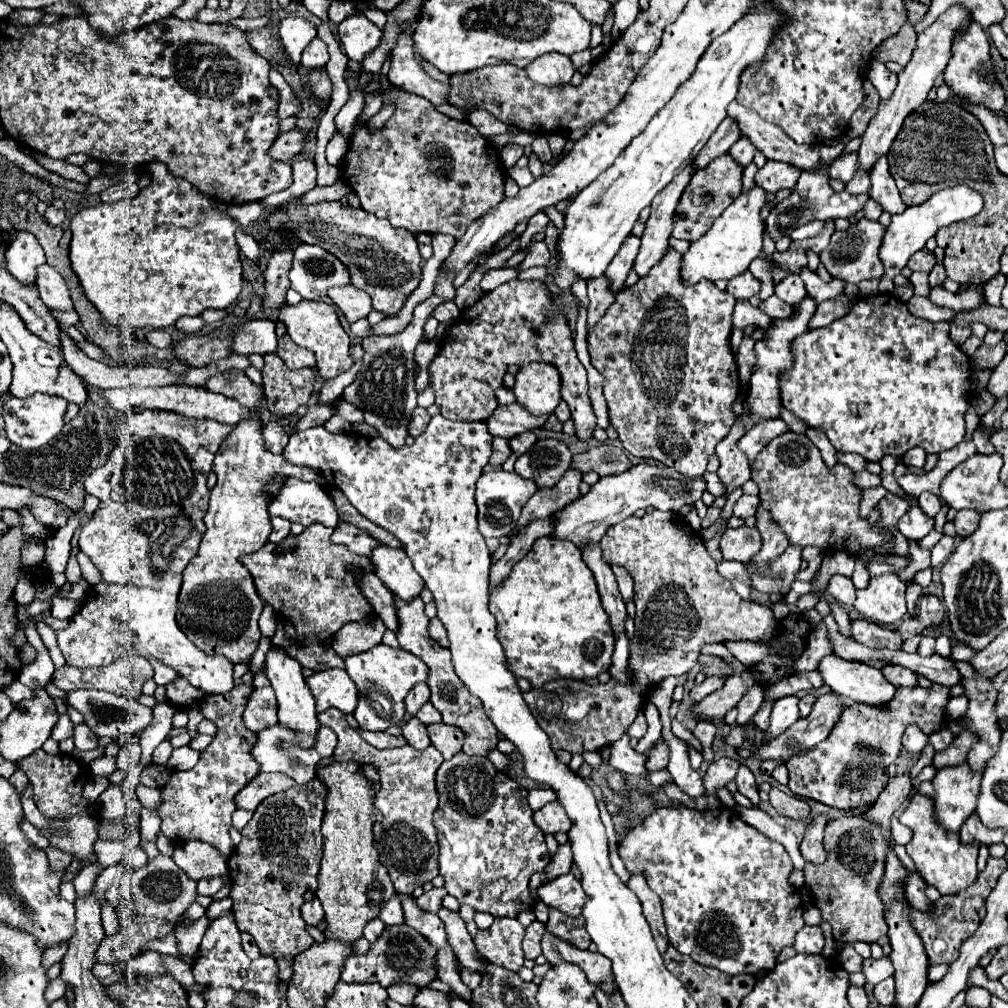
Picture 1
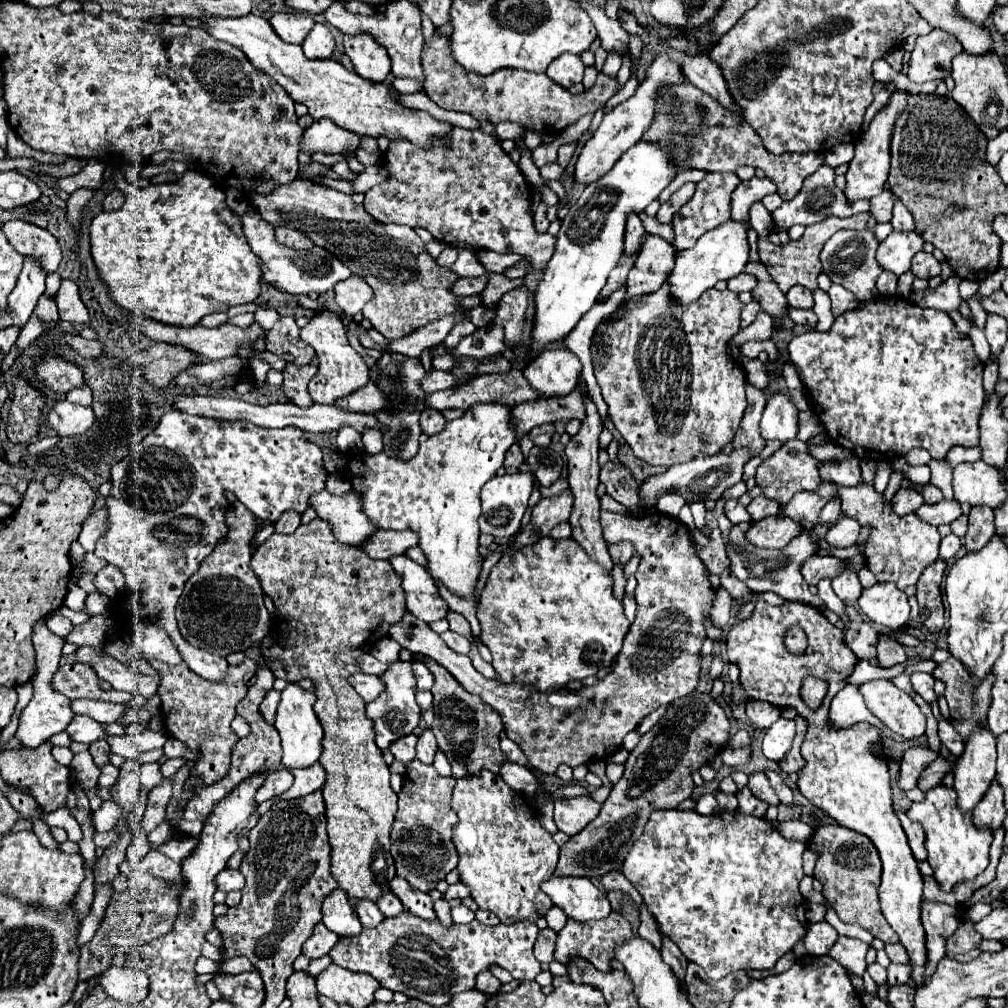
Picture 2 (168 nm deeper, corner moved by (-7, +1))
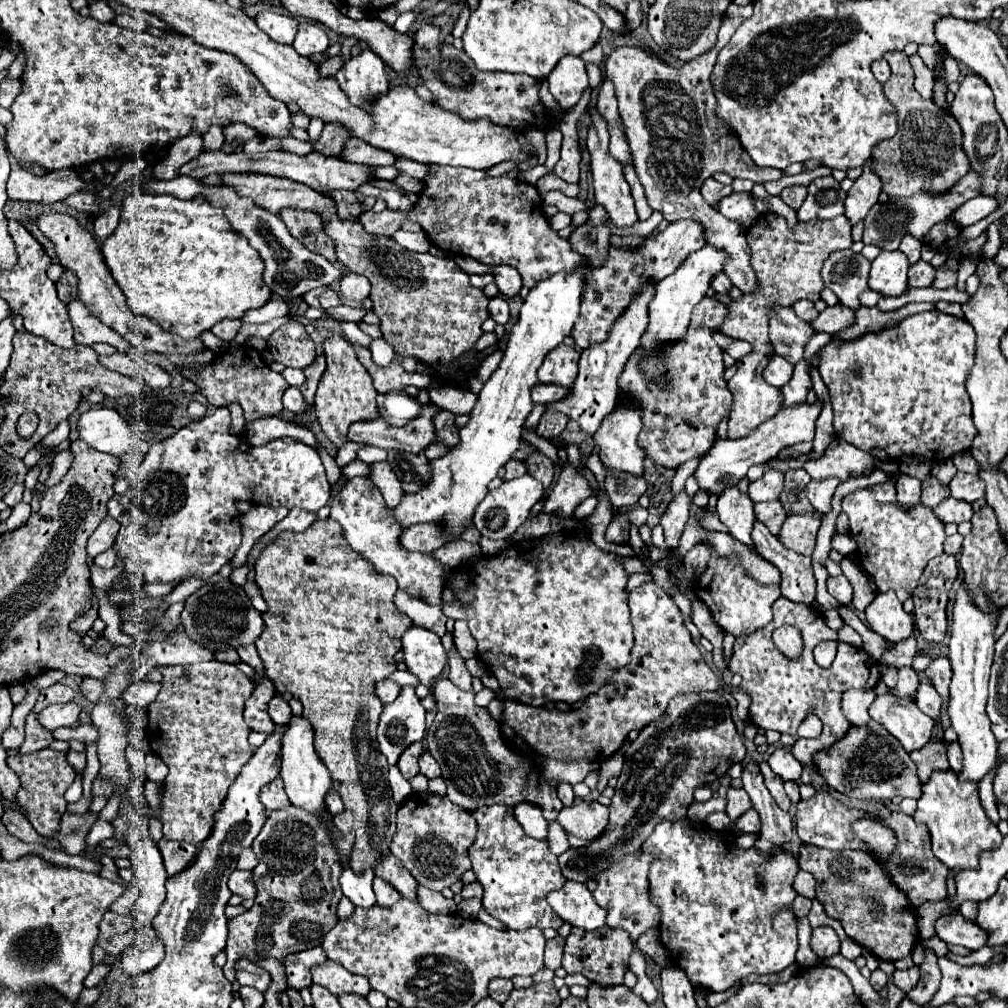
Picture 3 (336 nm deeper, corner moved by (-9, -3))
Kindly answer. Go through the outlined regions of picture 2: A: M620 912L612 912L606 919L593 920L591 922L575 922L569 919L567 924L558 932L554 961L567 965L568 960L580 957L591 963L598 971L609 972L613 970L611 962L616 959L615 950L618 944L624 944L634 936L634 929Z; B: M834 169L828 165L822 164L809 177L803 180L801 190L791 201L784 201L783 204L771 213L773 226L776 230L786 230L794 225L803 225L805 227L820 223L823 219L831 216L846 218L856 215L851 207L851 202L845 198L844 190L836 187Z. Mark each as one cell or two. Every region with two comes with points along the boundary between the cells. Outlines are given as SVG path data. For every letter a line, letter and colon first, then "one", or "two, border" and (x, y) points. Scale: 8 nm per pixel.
A: one
B: one

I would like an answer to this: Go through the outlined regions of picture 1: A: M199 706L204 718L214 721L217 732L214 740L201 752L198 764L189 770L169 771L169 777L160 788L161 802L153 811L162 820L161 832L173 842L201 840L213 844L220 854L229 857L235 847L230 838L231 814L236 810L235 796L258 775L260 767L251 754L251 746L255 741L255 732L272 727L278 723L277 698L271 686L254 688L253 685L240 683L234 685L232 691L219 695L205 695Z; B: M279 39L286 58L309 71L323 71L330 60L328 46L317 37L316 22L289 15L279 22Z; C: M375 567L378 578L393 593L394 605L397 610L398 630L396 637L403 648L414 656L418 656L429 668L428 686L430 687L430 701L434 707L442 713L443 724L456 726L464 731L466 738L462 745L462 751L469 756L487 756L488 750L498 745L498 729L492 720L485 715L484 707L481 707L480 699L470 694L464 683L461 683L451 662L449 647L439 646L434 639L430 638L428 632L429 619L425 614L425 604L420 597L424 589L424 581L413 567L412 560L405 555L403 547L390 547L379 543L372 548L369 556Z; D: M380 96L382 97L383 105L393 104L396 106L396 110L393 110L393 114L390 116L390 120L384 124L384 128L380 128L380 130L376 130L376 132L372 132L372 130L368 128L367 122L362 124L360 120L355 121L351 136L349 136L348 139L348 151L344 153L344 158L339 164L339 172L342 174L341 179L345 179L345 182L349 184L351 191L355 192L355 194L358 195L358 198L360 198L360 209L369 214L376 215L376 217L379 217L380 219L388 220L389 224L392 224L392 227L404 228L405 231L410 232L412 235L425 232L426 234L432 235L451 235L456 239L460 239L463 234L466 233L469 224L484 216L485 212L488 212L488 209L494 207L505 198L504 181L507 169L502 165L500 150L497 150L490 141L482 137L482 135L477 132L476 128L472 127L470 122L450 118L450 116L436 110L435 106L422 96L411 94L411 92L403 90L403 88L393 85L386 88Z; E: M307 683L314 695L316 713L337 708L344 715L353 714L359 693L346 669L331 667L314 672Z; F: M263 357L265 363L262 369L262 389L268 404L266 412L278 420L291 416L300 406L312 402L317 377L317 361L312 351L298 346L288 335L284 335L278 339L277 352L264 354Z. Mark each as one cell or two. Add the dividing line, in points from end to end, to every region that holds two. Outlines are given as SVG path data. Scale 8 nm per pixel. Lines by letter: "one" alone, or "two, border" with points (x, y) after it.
A: two, border (254, 688), (250, 692), (242, 713), (243, 723), (254, 733)
B: two, border (316, 36), (301, 52), (300, 65)
C: two, border (393, 595), (397, 595), (404, 600), (412, 599), (419, 595)
D: one
E: one
F: two, border (274, 353), (289, 369), (297, 369), (299, 367), (311, 367), (314, 369)

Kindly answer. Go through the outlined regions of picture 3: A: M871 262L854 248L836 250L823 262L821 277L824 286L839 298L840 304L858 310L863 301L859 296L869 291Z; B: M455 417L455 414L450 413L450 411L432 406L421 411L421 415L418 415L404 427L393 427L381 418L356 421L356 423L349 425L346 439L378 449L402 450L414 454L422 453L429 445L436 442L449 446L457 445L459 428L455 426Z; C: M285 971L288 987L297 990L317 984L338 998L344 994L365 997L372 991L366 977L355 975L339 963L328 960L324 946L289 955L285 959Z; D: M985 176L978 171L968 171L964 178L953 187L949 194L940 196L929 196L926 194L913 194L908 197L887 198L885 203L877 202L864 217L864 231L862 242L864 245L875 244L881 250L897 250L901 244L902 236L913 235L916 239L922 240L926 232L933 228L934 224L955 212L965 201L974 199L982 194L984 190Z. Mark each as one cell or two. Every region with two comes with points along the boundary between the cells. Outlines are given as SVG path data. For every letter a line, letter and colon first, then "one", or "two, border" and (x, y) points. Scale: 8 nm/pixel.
A: one
B: two, border (440, 410), (432, 417), (433, 433), (438, 441)
C: two, border (327, 960), (315, 965), (310, 970), (312, 983)
D: one

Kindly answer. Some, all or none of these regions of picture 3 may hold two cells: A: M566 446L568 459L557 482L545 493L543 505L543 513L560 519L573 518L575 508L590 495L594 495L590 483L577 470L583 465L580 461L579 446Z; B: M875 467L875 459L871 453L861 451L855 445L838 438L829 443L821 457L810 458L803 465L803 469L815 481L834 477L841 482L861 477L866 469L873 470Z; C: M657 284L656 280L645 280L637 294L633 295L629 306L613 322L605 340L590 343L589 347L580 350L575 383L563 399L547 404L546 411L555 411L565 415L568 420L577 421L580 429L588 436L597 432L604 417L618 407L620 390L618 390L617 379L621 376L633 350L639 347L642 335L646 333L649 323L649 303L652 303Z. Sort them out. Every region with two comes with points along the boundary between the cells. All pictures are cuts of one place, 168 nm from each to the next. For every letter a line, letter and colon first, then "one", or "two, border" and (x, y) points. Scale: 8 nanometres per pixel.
A: one
B: one
C: one

